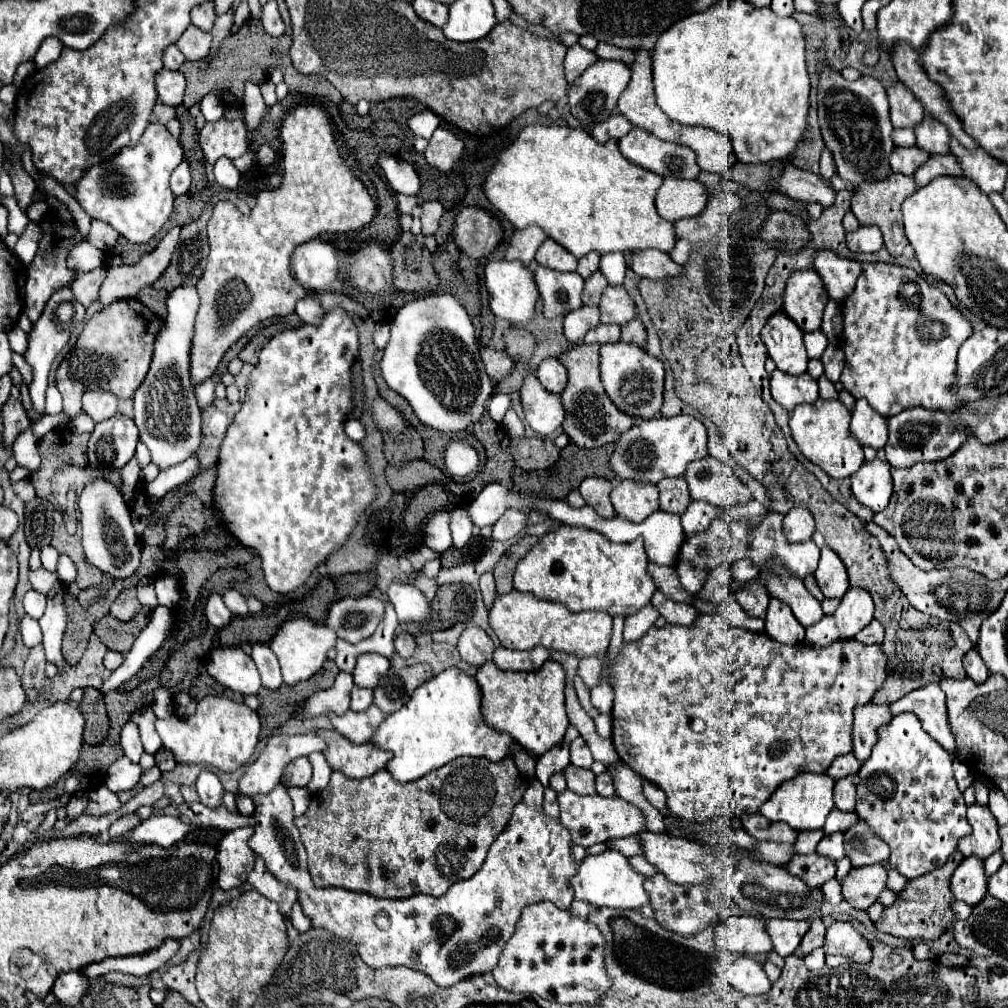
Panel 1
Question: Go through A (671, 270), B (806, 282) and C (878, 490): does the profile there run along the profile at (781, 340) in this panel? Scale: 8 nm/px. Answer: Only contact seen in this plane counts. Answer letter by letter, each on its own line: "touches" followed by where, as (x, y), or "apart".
A: apart
B: touches (793, 320)
C: apart

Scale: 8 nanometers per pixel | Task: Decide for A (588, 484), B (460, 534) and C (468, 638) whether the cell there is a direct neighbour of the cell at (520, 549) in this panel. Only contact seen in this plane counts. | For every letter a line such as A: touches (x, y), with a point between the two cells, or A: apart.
A: apart
B: apart
C: apart

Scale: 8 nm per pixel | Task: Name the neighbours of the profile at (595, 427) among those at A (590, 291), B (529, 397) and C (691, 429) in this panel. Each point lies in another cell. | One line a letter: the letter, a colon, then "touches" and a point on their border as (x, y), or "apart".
A: apart
B: touches (563, 408)
C: touches (625, 431)

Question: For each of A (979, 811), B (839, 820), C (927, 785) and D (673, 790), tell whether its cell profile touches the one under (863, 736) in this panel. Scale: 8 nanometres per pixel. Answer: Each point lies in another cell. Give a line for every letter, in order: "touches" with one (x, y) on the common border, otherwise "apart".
A: apart
B: apart
C: touches (876, 740)
D: touches (852, 723)

